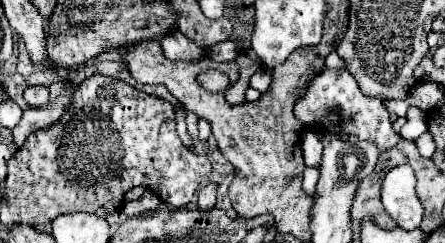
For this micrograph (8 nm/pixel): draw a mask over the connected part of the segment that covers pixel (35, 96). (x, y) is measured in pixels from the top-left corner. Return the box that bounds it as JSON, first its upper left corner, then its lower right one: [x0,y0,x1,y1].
[24,87,48,107]

